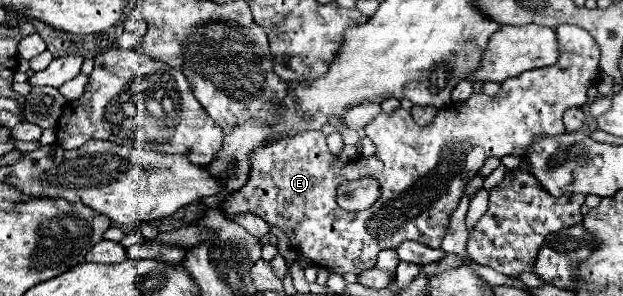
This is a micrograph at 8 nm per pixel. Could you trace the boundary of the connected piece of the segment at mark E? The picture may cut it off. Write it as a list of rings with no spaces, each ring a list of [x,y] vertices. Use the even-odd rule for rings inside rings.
[[[560,26],[556,30],[562,46],[560,60],[554,66],[536,68],[530,72],[524,72],[516,78],[508,78],[502,82],[500,94],[486,96],[482,92],[472,94],[466,102],[452,104],[444,110],[438,110],[436,118],[428,126],[416,126],[410,112],[396,108],[394,112],[386,114],[380,112],[368,126],[364,126],[366,136],[376,144],[376,154],[364,158],[358,156],[356,160],[350,160],[346,166],[336,164],[334,156],[328,154],[324,134],[320,130],[314,132],[300,132],[292,138],[280,138],[274,142],[266,142],[252,150],[250,156],[250,178],[244,184],[244,188],[224,202],[222,210],[228,214],[242,214],[252,212],[264,218],[268,224],[276,224],[282,228],[290,240],[292,248],[302,252],[312,260],[314,266],[328,268],[338,274],[360,274],[368,268],[374,268],[376,256],[380,250],[396,248],[404,240],[422,242],[430,248],[440,248],[440,242],[444,238],[444,228],[448,224],[448,216],[456,210],[460,196],[468,184],[468,180],[484,166],[484,160],[488,156],[524,156],[528,152],[530,142],[538,136],[556,136],[564,134],[564,122],[562,114],[566,108],[572,106],[584,106],[586,104],[586,90],[588,86],[598,78],[598,58],[600,48],[594,42],[594,38],[578,28],[578,26]],[[364,176],[376,178],[380,184],[380,198],[362,212],[348,212],[338,206],[336,202],[336,190],[340,184],[350,180],[360,180]]]

